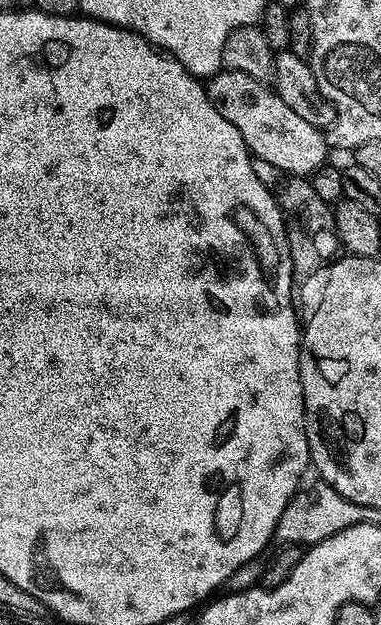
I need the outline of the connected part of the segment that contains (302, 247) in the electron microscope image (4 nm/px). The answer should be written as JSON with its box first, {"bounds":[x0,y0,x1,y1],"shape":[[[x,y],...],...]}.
{"bounds":[252,158,340,277],"shape":[[[257,158],[252,159],[252,170],[256,170],[256,178],[260,178],[260,182],[272,186],[276,202],[286,217],[286,237],[295,277],[310,276],[318,271],[321,273],[340,252],[333,207],[316,195],[307,177],[285,175],[276,166],[272,166],[272,162]]]}

